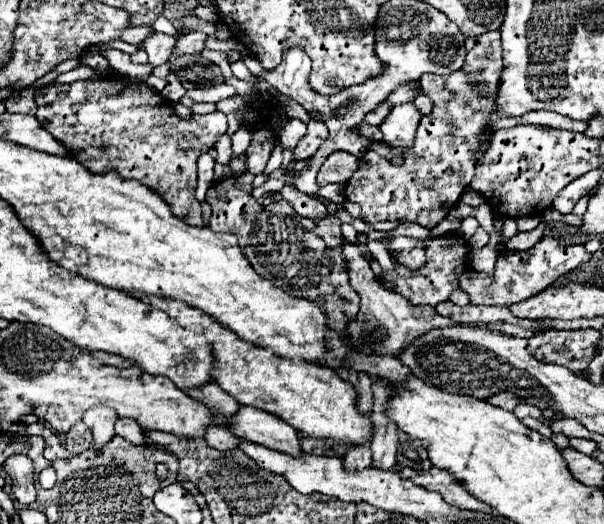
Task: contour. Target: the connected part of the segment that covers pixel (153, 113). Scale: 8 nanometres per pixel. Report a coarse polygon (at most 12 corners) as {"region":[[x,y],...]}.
{"region":[[112,70],[36,92],[84,168],[114,170],[202,226],[196,160],[226,114],[182,120]]}

